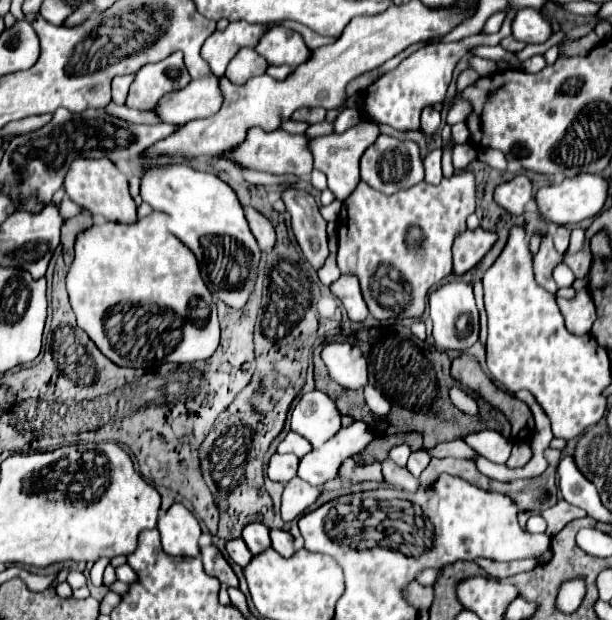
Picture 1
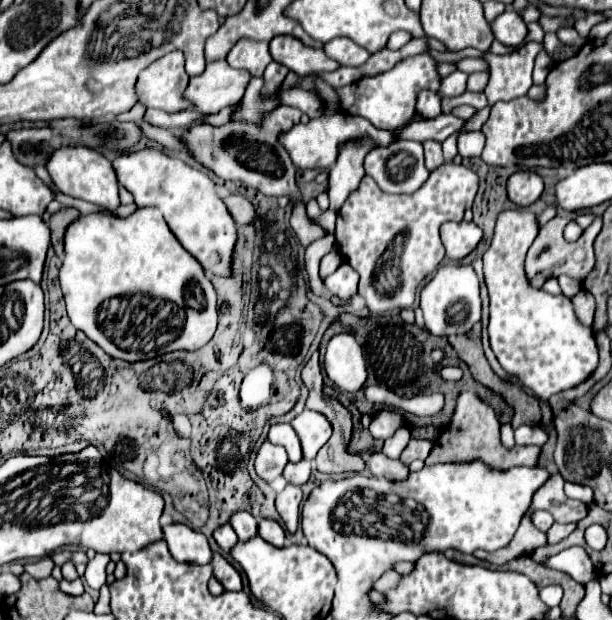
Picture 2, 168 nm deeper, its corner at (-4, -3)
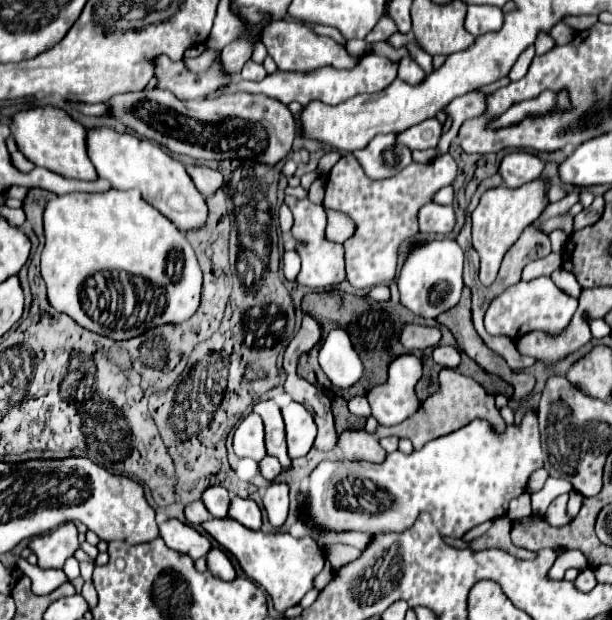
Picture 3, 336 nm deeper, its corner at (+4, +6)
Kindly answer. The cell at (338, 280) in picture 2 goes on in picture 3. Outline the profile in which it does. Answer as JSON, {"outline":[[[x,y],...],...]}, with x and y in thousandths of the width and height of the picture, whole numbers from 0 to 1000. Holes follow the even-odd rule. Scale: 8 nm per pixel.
{"outline":[[[466,318],[466,327],[472,331],[479,344],[479,382],[498,395],[485,395],[485,405],[492,411],[492,437],[485,444],[485,456],[498,463],[534,463],[534,460],[551,460],[564,450],[564,424],[560,424],[560,395],[538,392],[531,385],[531,363],[534,363],[534,347],[528,331],[515,331],[505,321],[482,321],[482,318]]]}

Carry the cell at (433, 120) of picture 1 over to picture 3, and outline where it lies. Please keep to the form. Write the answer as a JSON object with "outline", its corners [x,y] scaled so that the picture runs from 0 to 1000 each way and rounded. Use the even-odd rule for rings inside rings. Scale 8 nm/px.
{"outline":[[[655,95],[652,98],[652,127],[658,127],[668,137],[685,137],[694,127],[694,115],[675,95]]]}

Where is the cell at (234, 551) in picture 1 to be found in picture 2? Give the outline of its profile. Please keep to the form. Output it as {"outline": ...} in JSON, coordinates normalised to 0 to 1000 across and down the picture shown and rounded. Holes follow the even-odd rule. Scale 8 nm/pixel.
{"outline":[[[364,845],[364,848],[358,848],[358,852],[364,852],[364,855],[351,865],[351,874],[355,874],[368,890],[374,890],[374,887],[384,881],[387,865],[384,865],[384,858],[381,858],[377,845]]]}

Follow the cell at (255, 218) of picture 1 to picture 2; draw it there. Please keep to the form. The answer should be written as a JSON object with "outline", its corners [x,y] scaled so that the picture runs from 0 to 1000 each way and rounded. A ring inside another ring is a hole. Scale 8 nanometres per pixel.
{"outline":[[[374,313],[371,319],[364,319],[364,326],[371,329],[371,335],[374,335],[374,342],[377,342],[384,358],[391,358],[391,361],[413,361],[417,339],[413,339],[410,326],[400,316]]]}

